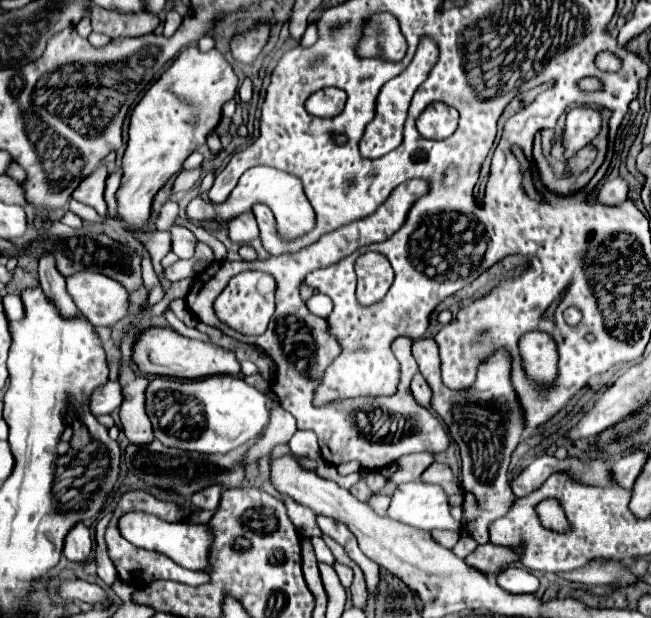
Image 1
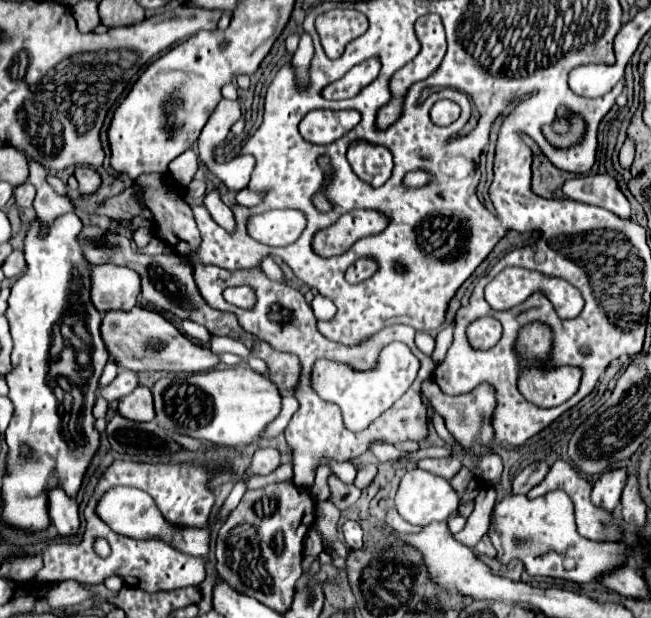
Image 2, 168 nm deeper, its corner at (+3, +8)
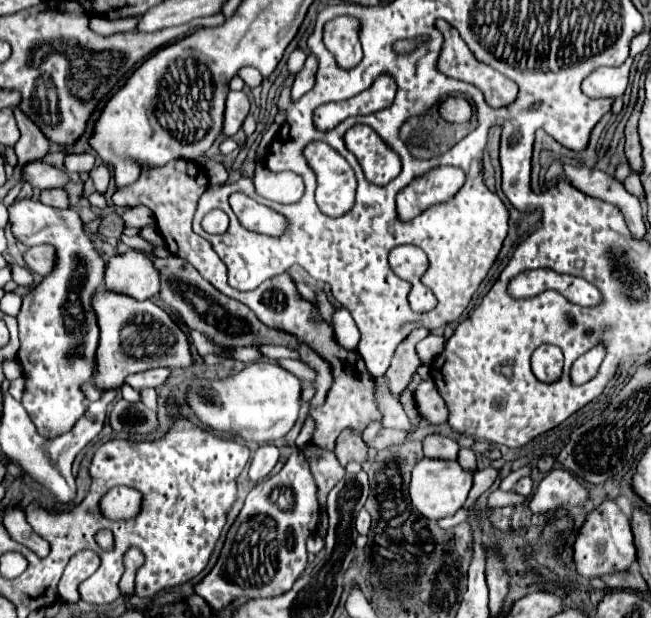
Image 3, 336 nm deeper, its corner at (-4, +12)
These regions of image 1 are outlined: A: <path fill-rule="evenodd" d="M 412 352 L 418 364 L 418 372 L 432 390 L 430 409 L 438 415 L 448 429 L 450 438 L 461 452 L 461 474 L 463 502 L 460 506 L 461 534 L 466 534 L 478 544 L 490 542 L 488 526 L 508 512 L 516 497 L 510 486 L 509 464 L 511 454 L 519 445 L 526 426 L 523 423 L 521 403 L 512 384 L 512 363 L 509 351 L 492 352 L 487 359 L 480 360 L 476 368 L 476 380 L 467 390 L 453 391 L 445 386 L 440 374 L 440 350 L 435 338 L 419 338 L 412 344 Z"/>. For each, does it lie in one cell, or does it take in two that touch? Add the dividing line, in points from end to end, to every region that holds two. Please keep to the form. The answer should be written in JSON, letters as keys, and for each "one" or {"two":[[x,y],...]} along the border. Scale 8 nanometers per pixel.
{"A":"one"}

